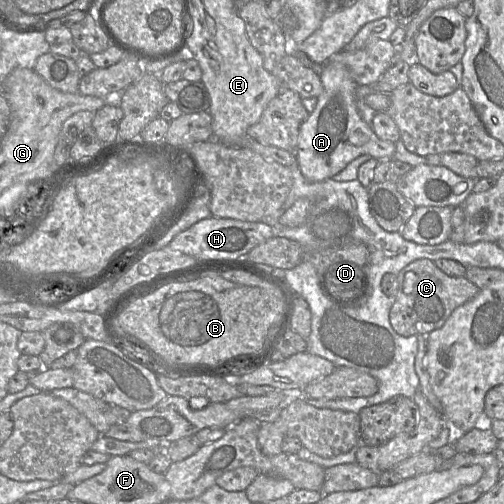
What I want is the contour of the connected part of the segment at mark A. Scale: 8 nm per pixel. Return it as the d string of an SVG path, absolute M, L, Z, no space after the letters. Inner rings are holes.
M329 59L320 72L323 92L307 120L301 125L296 157L304 177L310 182L333 178L355 158L368 154L379 162L390 161L395 155L395 143L380 139L358 110L357 88L347 67Z

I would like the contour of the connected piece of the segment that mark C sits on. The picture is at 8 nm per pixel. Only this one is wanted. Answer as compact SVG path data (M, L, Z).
M418 259L403 268L398 274L398 283L389 321L394 331L403 337L427 336L440 329L456 308L473 299L480 291L465 276L450 277L429 259Z

